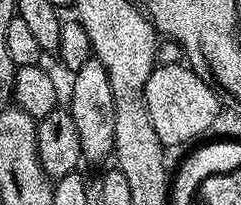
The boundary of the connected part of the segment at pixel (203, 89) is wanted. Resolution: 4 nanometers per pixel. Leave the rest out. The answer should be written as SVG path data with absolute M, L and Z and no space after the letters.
M182 62L158 64L144 86L142 97L148 110L148 118L152 118L152 126L156 126L156 138L160 138L167 149L204 135L218 120L219 93L215 85L203 76Z

